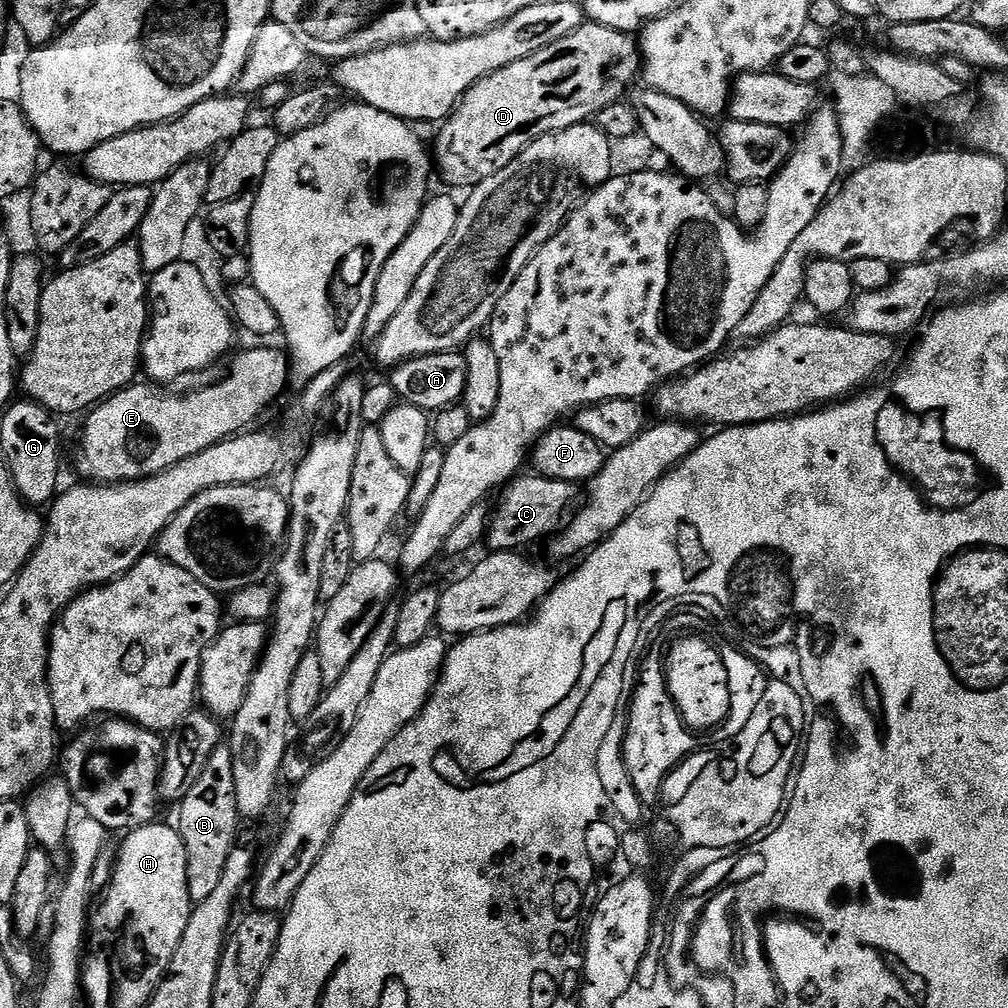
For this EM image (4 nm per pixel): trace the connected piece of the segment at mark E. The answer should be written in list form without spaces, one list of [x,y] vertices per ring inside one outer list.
[[[272,348],[238,352],[231,357],[228,380],[221,384],[175,396],[168,392],[172,390],[136,382],[95,405],[87,413],[88,421],[80,436],[80,457],[76,464],[84,475],[81,477],[108,486],[146,480],[255,425],[252,423],[283,394],[284,387],[289,387],[290,357],[287,351],[275,352]]]

